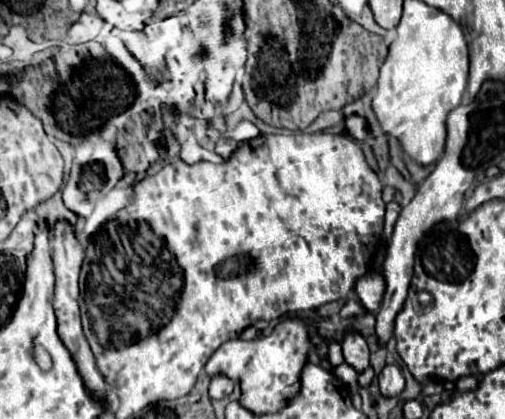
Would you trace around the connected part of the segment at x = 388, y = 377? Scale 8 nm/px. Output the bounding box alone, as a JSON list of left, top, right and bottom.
[379,365,405,397]

